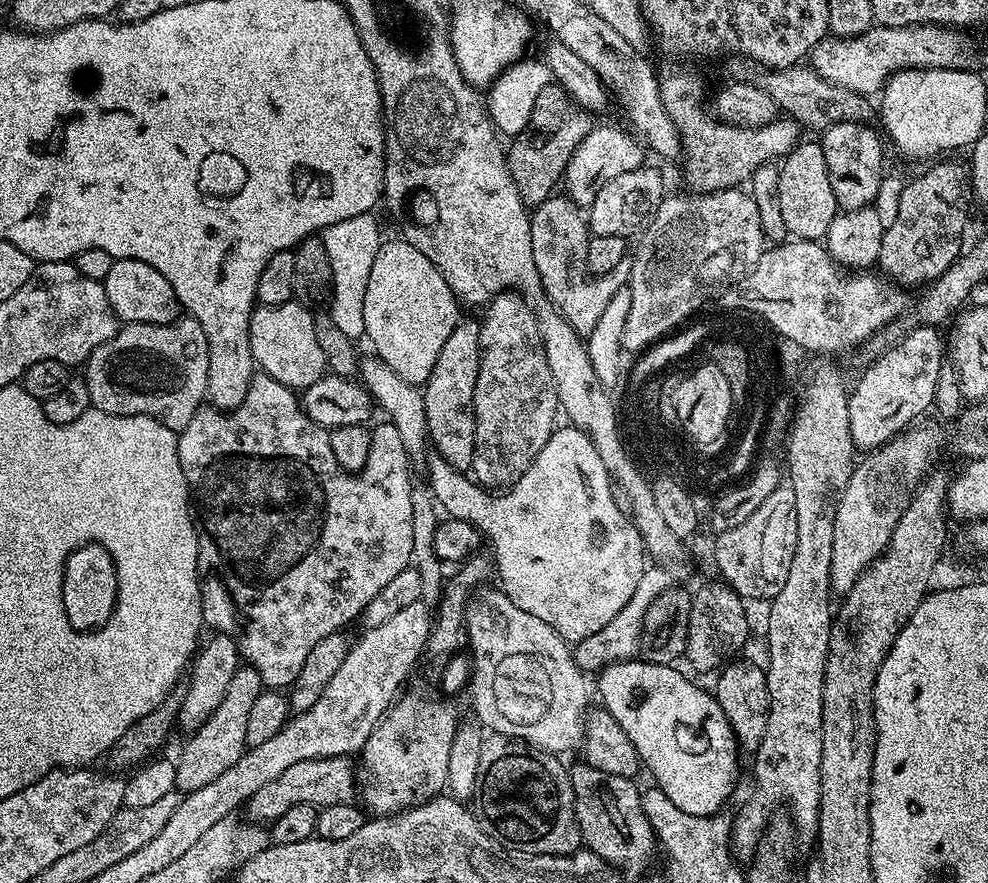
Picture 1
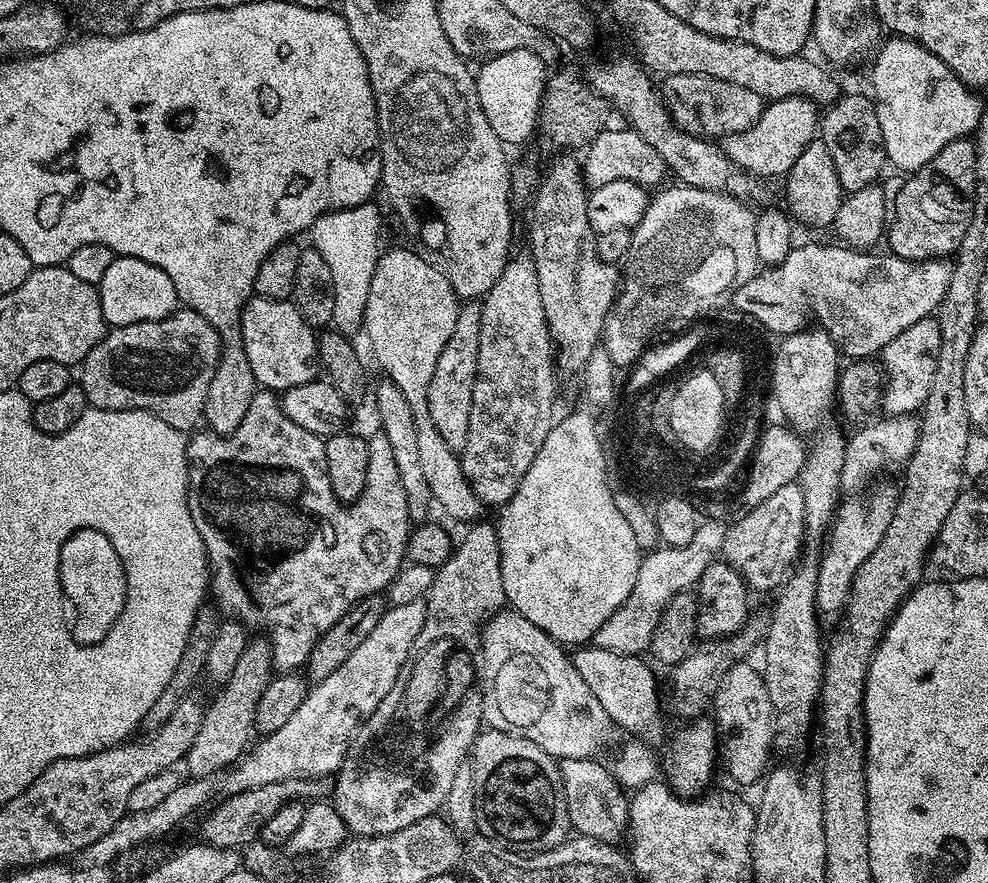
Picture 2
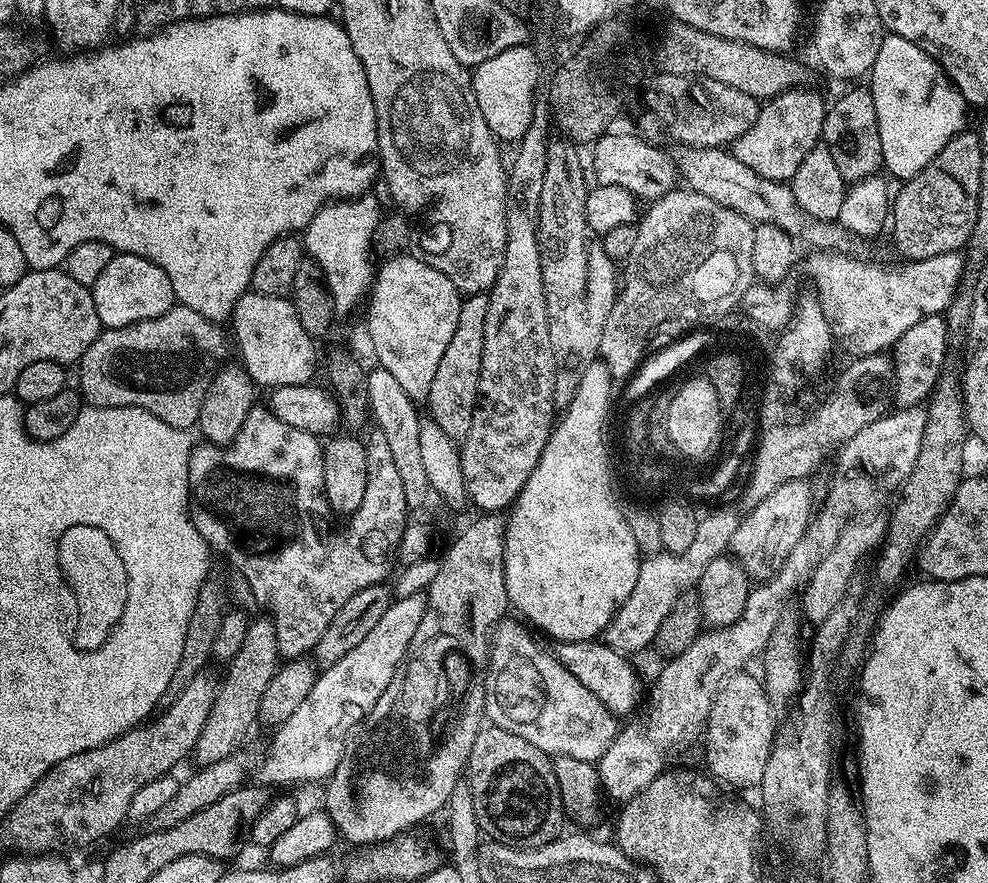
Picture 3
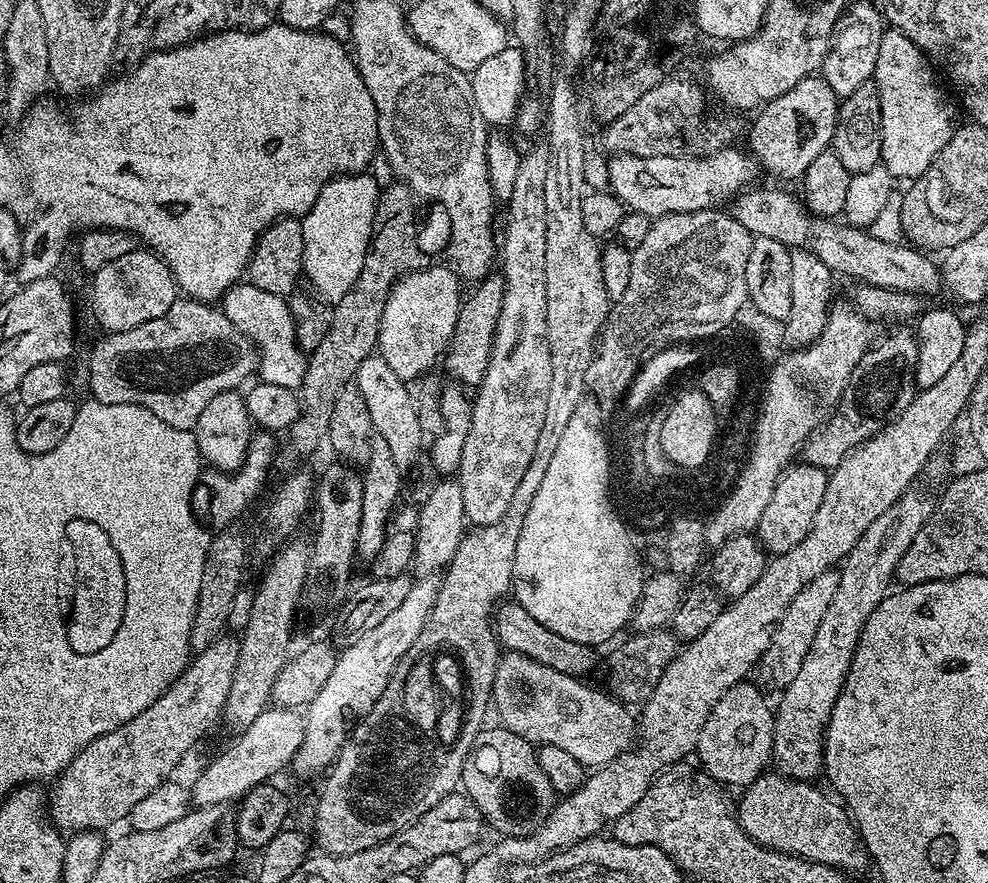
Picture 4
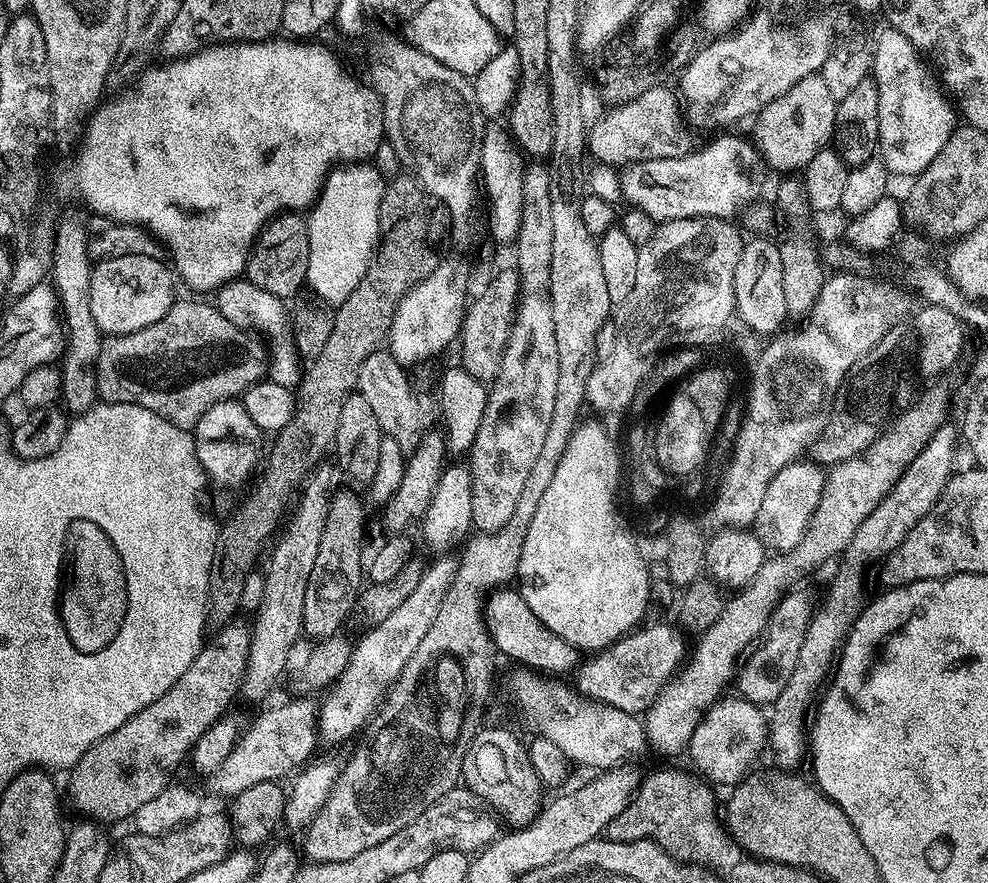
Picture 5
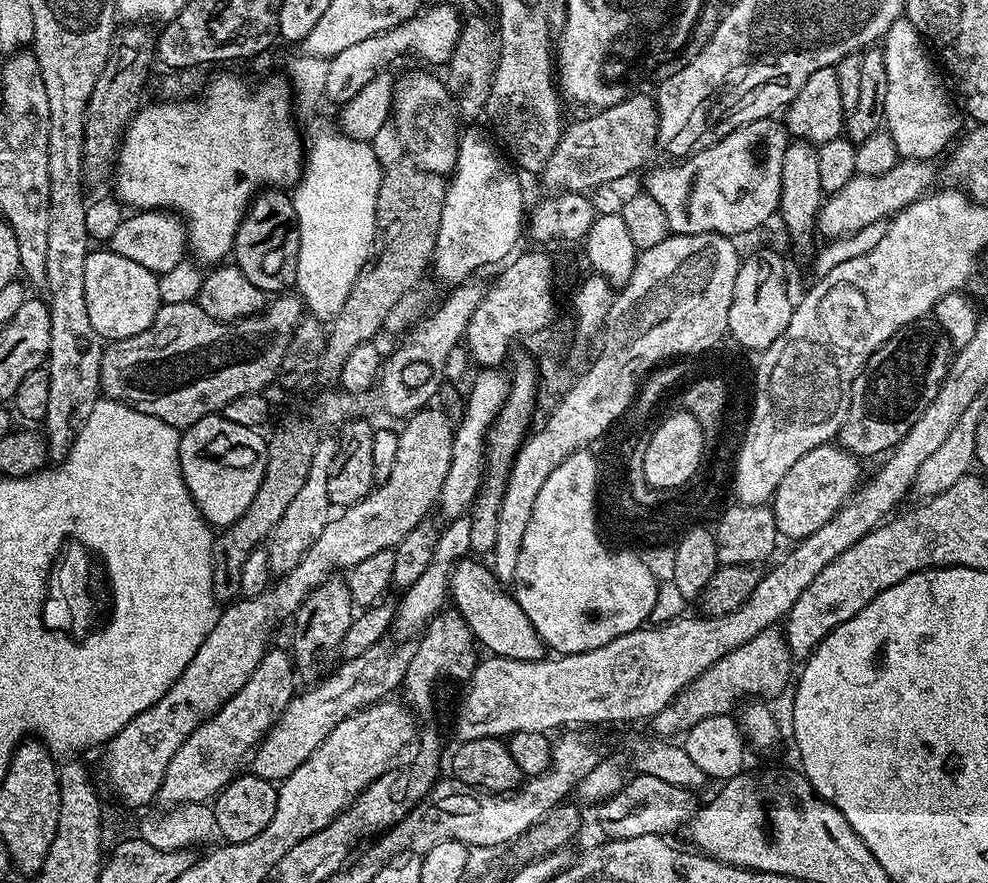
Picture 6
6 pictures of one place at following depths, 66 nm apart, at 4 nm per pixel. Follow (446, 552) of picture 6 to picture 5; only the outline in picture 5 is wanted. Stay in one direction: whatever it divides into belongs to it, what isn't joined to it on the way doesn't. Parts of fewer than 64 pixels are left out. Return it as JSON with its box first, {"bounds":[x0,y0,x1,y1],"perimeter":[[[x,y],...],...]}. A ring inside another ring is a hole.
{"bounds":[318,554,460,744],"perimeter":[[[450,554],[437,555],[440,557],[425,567],[418,587],[387,618],[372,624],[369,632],[360,641],[355,641],[350,662],[331,689],[332,696],[318,708],[318,732],[323,739],[325,736],[330,743],[336,744],[339,740],[350,737],[359,728],[361,731],[375,716],[377,705],[385,699],[402,666],[410,662],[410,654],[418,650],[422,637],[426,630],[430,630],[434,617],[446,599],[446,590],[450,590],[454,582],[460,561],[455,555],[446,555]]]}

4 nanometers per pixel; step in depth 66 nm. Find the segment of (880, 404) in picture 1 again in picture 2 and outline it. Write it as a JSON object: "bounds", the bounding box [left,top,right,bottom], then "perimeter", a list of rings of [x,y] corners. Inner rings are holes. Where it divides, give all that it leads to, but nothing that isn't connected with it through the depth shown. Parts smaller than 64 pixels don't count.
{"bounds":[882,318,940,416],"perimeter":[[[936,318],[906,326],[906,330],[898,334],[898,338],[886,345],[882,353],[882,367],[886,373],[886,383],[882,389],[882,408],[888,416],[906,416],[923,409],[930,394],[930,385],[934,383],[939,353],[940,322]]]}

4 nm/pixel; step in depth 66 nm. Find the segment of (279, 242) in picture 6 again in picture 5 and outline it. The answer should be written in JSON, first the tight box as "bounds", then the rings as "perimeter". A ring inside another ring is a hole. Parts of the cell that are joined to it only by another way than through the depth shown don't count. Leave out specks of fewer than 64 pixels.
{"bounds":[246,210,308,298],"perimeter":[[[284,210],[273,215],[260,228],[248,254],[246,278],[254,282],[254,286],[262,286],[266,294],[281,298],[295,297],[295,292],[305,287],[308,278],[308,226],[303,215]]]}

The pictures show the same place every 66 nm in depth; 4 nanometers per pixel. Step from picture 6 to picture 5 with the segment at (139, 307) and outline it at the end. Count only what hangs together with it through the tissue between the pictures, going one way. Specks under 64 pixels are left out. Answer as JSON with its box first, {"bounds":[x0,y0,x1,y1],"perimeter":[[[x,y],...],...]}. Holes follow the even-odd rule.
{"bounds":[90,254,174,336],"perimeter":[[[130,254],[122,258],[99,261],[93,267],[90,278],[90,309],[101,333],[108,336],[129,336],[146,326],[154,326],[154,322],[158,322],[158,318],[162,318],[166,310],[170,310],[170,306],[174,303],[174,295],[172,296],[174,272],[167,263],[164,265],[162,261],[163,259],[155,256]]]}

